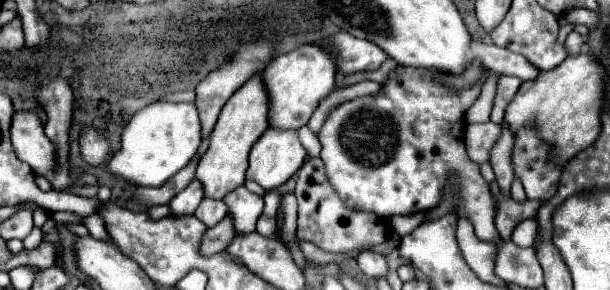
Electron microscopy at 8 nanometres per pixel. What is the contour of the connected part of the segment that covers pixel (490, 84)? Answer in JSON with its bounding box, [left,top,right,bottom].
[466,72,499,122]

